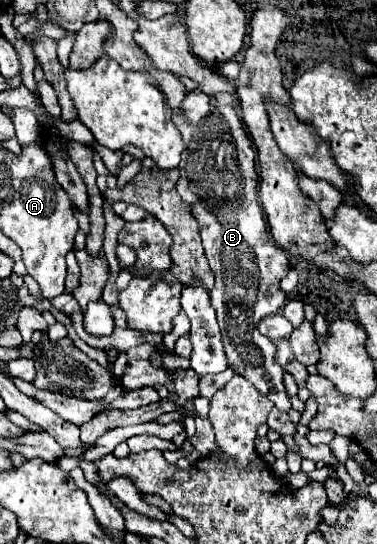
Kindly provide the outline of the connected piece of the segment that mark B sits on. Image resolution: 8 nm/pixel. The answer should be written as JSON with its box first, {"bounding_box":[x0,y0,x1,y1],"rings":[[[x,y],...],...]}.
{"bounding_box":[175,90,291,412],"rings":[[[201,90],[189,92],[181,104],[183,120],[175,122],[183,142],[185,152],[179,164],[181,178],[177,182],[179,196],[189,204],[191,214],[199,222],[205,256],[215,274],[215,288],[211,292],[211,306],[217,312],[217,322],[221,328],[221,338],[225,346],[225,354],[229,360],[229,368],[239,372],[245,380],[249,380],[263,396],[267,396],[275,408],[287,412],[291,410],[291,402],[287,398],[283,386],[283,368],[275,362],[275,344],[257,330],[257,320],[275,314],[281,306],[285,306],[285,292],[279,286],[279,280],[289,272],[287,254],[273,242],[269,233],[265,212],[257,198],[257,170],[255,170],[255,148],[249,142],[249,136],[239,120],[239,98],[237,94],[223,94],[223,100],[215,100]]]}

